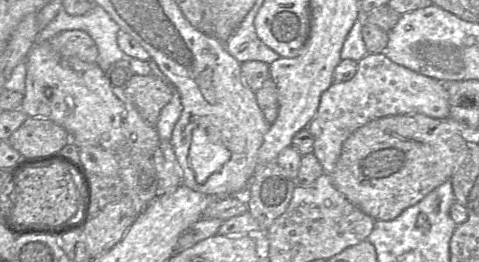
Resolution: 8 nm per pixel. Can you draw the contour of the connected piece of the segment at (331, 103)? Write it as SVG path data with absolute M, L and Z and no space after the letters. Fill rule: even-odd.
M367 53L358 62L358 70L351 80L334 81L322 93L317 113L307 127L314 138L313 153L324 172L331 174L343 143L355 130L378 118L409 114L448 118L449 96L444 83L399 65L383 53Z

